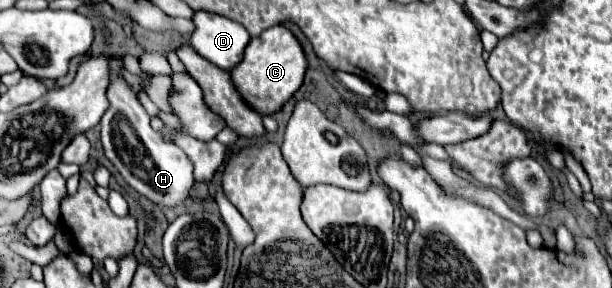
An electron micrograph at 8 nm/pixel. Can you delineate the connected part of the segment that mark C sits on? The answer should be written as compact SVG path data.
M272 26L248 42L242 62L232 70L232 80L240 94L244 94L244 98L248 98L260 114L270 114L278 112L284 102L294 96L294 92L302 86L306 70L308 60L294 34L286 26Z

